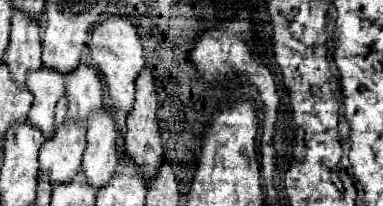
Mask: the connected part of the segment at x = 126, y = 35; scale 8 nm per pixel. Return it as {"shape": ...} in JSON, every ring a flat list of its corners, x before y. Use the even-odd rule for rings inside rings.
{"shape":[[108,17,108,19,100,21,92,33,90,55,92,55,92,63,100,65,100,71,104,75,104,81,110,91,112,107,116,109,118,115,128,115,132,109,132,103,134,103,134,81,138,77,138,69,142,69,142,65,146,65,136,27,124,17]]}

